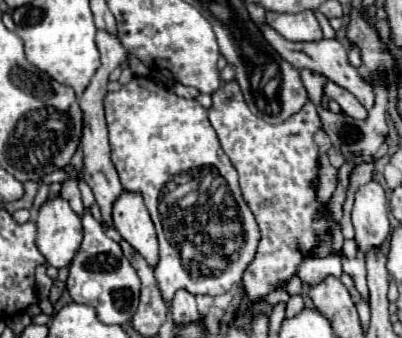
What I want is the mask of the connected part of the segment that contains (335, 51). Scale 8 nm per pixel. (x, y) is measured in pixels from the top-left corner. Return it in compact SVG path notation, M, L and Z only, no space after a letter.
M259 24L259 28L261 28L261 34L265 36L265 40L269 40L271 48L277 50L277 54L279 54L285 62L293 64L293 68L297 68L297 70L309 68L309 70L313 70L313 72L325 74L325 76L327 76L331 82L335 82L337 86L349 90L367 110L373 106L373 102L375 102L373 84L371 84L365 76L361 76L361 72L359 72L357 66L353 66L353 64L349 62L349 58L347 58L347 48L345 48L339 40L327 40L327 38L323 38L323 40L317 40L317 42L291 42L291 40L285 40L277 30L269 28L269 24Z

